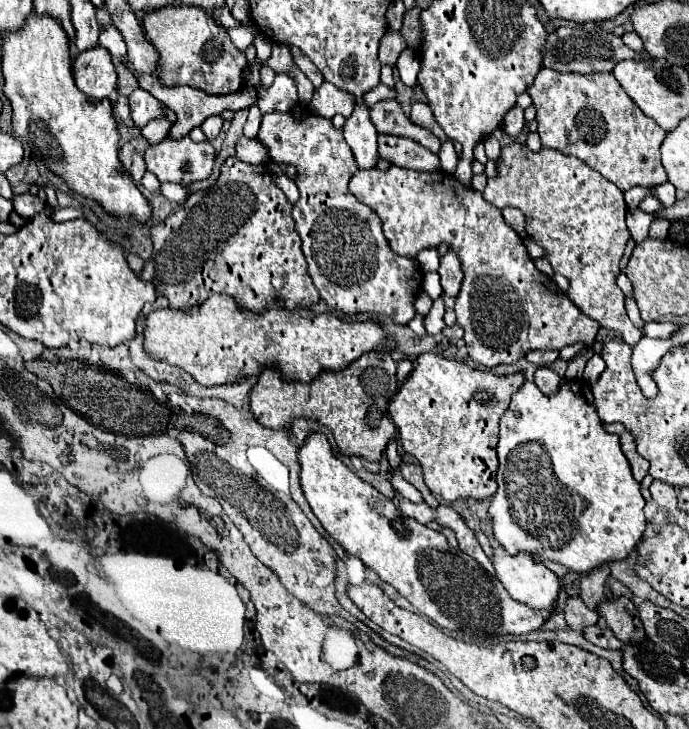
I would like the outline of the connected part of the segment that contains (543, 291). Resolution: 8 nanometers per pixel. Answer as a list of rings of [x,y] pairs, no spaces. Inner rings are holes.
[[[391,166],[387,170],[369,168],[357,170],[353,174],[353,178],[349,180],[349,190],[359,202],[377,212],[383,222],[385,238],[389,240],[389,246],[391,250],[395,250],[395,254],[415,258],[421,250],[437,248],[439,244],[447,244],[451,250],[455,250],[463,268],[463,284],[455,298],[457,324],[465,330],[469,356],[479,366],[493,368],[497,364],[513,364],[529,350],[561,350],[563,346],[577,342],[587,346],[593,344],[599,324],[587,318],[575,304],[571,304],[571,300],[557,288],[557,284],[549,276],[541,274],[535,268],[521,236],[511,226],[507,226],[501,210],[491,206],[481,192],[457,182],[453,174],[445,170],[419,172],[399,166]]]

